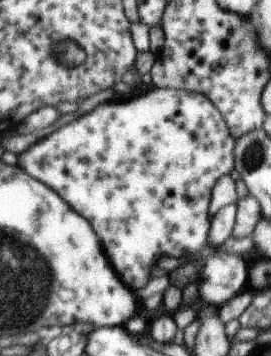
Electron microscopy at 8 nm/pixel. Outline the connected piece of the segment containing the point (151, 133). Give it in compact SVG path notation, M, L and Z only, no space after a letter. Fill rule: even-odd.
M151 85L139 87L121 101L100 104L98 112L78 118L42 138L30 150L20 154L18 165L29 176L58 192L72 209L92 224L107 259L112 260L112 266L127 286L144 288L150 282L156 258L182 258L194 254L194 258L208 258L208 264L202 266L196 280L201 299L206 305L220 309L249 289L254 264L244 252L221 252L218 245L208 244L212 190L222 176L235 170L236 143L223 114L208 96Z

